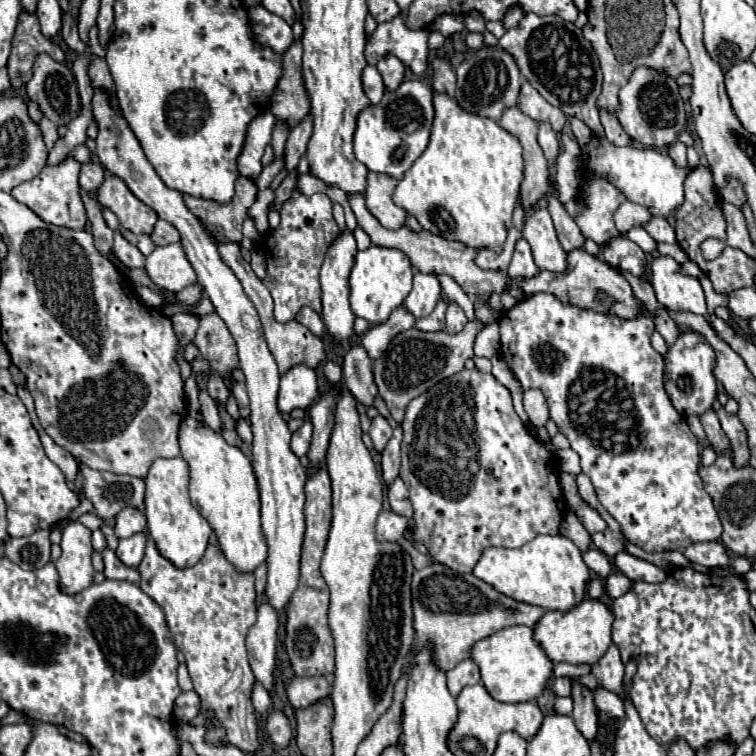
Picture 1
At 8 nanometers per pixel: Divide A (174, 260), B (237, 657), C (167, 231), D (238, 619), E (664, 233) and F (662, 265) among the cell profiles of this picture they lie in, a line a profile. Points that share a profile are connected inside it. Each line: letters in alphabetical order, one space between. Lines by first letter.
A
B D
C
E
F

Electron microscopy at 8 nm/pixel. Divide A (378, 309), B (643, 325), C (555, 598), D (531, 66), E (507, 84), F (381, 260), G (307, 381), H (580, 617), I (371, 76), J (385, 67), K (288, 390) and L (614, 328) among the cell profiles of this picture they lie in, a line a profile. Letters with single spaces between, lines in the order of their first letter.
A F
B L
C
D
E
G K
H
I
J

